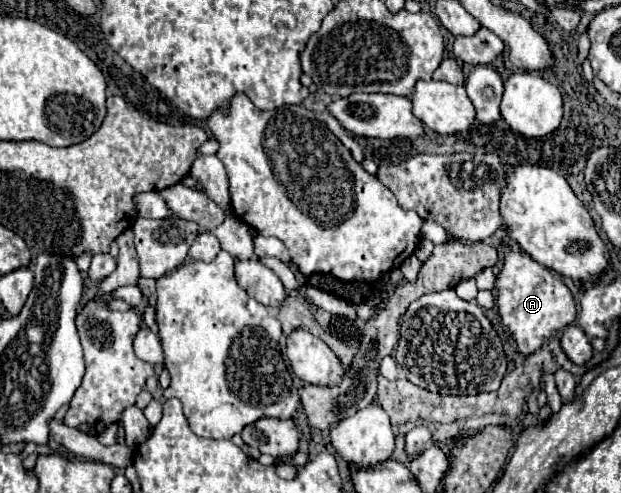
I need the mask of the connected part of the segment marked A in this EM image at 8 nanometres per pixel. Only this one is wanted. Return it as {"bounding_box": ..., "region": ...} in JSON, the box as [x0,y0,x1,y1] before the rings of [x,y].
{"bounding_box":[496,245,576,357],"region":[[[504,245],[506,259],[504,267],[496,277],[496,291],[498,291],[498,309],[502,323],[508,325],[516,349],[522,357],[532,355],[536,349],[542,347],[542,343],[552,337],[552,333],[562,331],[576,319],[576,305],[572,299],[570,289],[546,267],[530,259],[530,255],[512,251],[508,245]]]}

